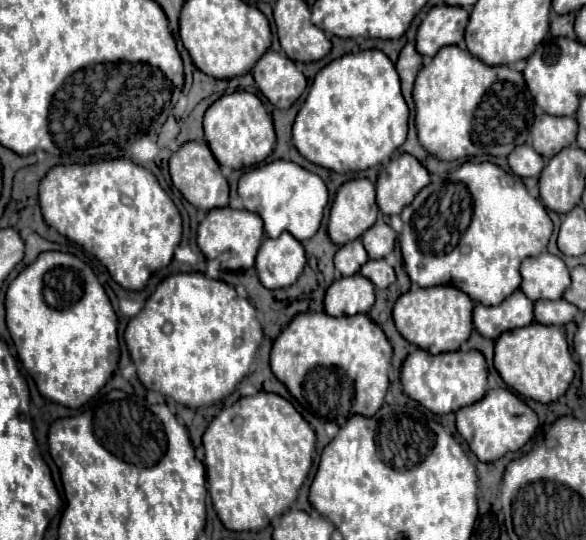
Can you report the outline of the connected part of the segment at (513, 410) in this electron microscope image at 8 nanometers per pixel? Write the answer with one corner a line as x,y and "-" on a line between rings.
492,389
484,395
484,399
462,407
456,413
456,429
468,441
470,449
482,463
492,463
500,459
508,451
522,449
538,429
536,413
512,391
508,389

